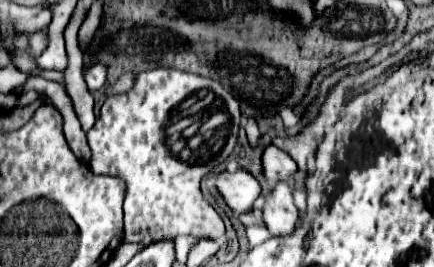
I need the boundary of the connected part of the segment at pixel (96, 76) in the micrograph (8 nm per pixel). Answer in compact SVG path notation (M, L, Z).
M90 65L86 71L84 71L84 81L88 85L90 91L94 89L100 89L104 83L106 83L106 69L102 65Z

